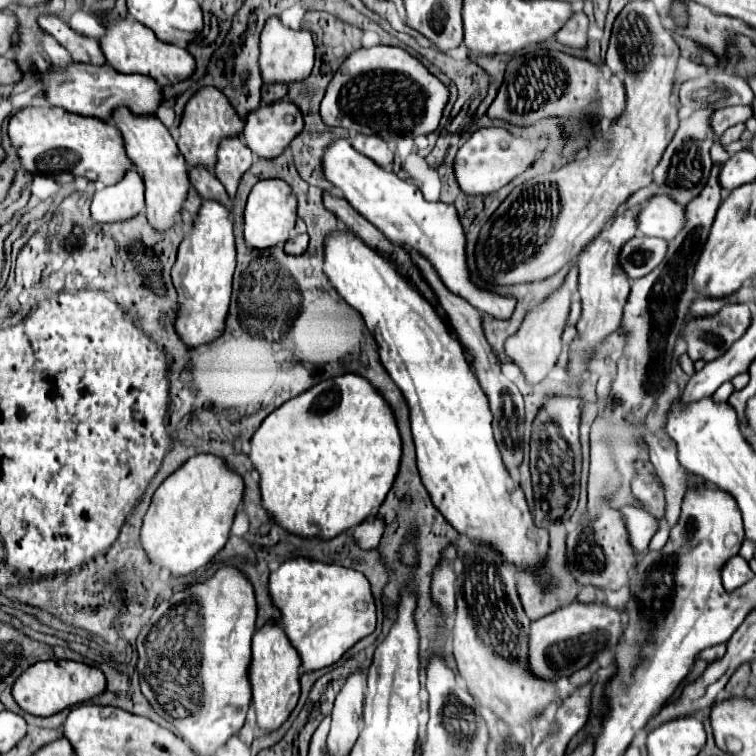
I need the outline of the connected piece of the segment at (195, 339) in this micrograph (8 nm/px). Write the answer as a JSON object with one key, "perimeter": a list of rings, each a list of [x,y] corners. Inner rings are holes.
{"perimeter":[[[203,199],[195,221],[191,223],[187,235],[183,237],[183,241],[179,245],[177,263],[173,265],[173,271],[171,271],[173,283],[175,283],[177,293],[179,293],[179,305],[181,305],[179,317],[175,321],[175,329],[187,345],[197,347],[201,343],[213,341],[215,337],[219,337],[223,333],[225,317],[227,317],[227,309],[229,309],[229,297],[231,297],[233,271],[235,271],[235,239],[233,239],[231,213],[223,203],[219,203],[215,199]]]}

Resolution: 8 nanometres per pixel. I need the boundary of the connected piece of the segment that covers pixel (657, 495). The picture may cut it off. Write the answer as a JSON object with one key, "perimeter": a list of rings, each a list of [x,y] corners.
{"perimeter":[[[649,461],[635,463],[635,477],[631,481],[631,491],[635,499],[643,505],[643,509],[649,511],[657,521],[665,519],[663,485],[659,481],[659,475],[655,473],[655,467]]]}

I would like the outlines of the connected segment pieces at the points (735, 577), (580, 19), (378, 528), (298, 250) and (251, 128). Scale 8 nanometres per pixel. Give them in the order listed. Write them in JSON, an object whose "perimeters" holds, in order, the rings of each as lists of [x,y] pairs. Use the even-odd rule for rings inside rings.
{"perimeters":[[[[735,555],[735,557],[731,557],[731,561],[723,563],[721,579],[723,579],[723,587],[727,591],[737,589],[739,585],[751,581],[753,577],[755,577],[755,573],[749,569],[749,563],[743,557],[739,557],[739,555]]],[[[583,11],[573,13],[571,19],[567,21],[567,25],[563,25],[563,29],[559,29],[559,33],[555,37],[557,37],[559,43],[563,43],[567,47],[585,47],[585,43],[587,43],[587,25],[589,25],[589,19]]],[[[373,517],[373,521],[367,519],[367,521],[363,521],[361,525],[355,527],[353,539],[355,539],[359,549],[373,549],[373,547],[377,547],[381,533],[383,533],[383,521]]],[[[293,233],[287,239],[287,243],[285,243],[285,253],[289,253],[289,255],[301,255],[307,249],[307,241],[309,241],[307,233],[303,233],[303,235],[295,235]]],[[[287,99],[259,105],[249,111],[245,117],[243,139],[245,145],[263,159],[273,159],[283,153],[283,149],[291,143],[291,139],[303,129],[301,111]],[[283,115],[295,115],[295,125],[285,125]]]]}

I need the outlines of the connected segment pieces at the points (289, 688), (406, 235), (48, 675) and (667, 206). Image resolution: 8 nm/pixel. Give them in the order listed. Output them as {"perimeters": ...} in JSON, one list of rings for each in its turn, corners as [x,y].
{"perimeters":[[[[265,625],[253,635],[253,655],[249,663],[251,705],[255,709],[257,727],[271,733],[279,729],[291,715],[299,699],[299,655],[277,625]]],[[[341,137],[331,141],[331,145],[327,145],[321,159],[321,167],[323,167],[323,177],[331,185],[341,189],[343,199],[359,215],[363,215],[369,223],[373,223],[389,241],[409,245],[411,249],[427,257],[449,291],[469,301],[475,309],[485,311],[493,317],[507,319],[513,313],[515,299],[481,291],[469,281],[469,271],[465,263],[463,227],[459,223],[459,217],[453,205],[425,201],[421,191],[413,183],[401,181],[393,171],[381,169],[379,165],[375,165],[375,161],[357,153],[351,147],[351,143]]],[[[39,661],[31,667],[27,667],[15,681],[11,695],[15,697],[17,705],[37,717],[49,717],[55,715],[71,705],[85,703],[105,691],[105,675],[89,667],[85,663],[75,663],[75,661]]],[[[663,195],[649,197],[639,209],[639,225],[637,233],[647,237],[673,239],[685,223],[685,207],[677,205]]]]}

